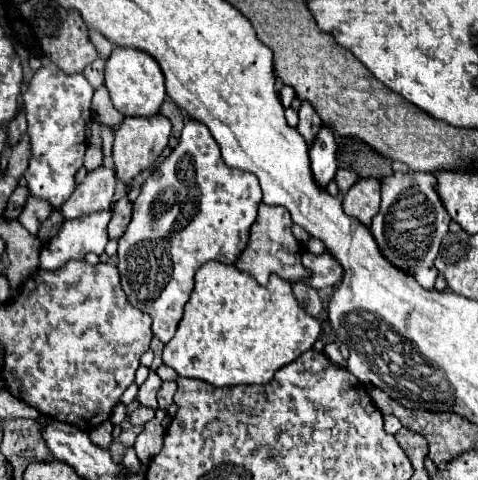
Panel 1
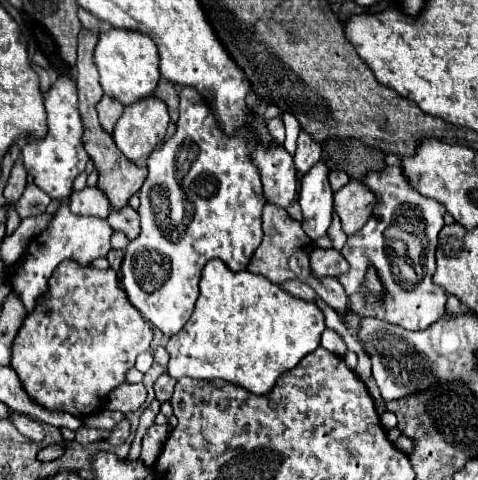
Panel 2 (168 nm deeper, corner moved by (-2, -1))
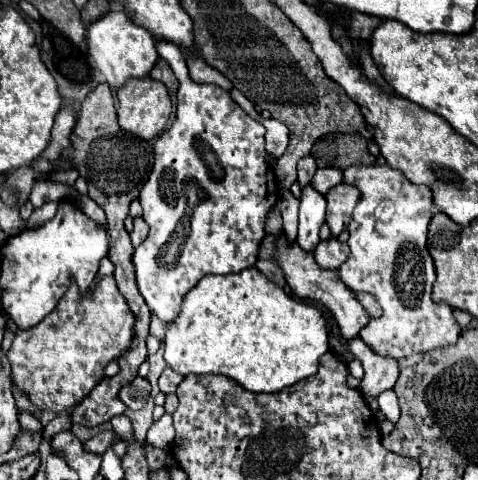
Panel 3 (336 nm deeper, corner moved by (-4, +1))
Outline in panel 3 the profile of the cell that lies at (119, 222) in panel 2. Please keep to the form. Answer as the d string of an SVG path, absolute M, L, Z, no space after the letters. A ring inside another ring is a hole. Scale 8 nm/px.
M142 217L134 219L134 229L132 229L132 233L130 233L130 237L132 237L132 245L138 247L138 245L146 239L146 235L148 235L148 225L146 225L146 221L144 221Z

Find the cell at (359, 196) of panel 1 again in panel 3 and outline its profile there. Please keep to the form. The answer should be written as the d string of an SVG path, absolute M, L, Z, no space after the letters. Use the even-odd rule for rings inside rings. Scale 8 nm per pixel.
M340 183L340 185L332 187L324 197L326 197L326 203L328 203L326 225L330 227L332 237L338 237L348 227L352 211L360 201L360 191L352 185Z

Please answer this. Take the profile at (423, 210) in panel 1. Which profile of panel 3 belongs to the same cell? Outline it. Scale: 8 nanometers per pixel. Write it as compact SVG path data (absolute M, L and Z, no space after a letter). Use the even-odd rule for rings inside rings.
M352 165L342 171L344 183L354 185L360 191L360 201L356 211L352 213L352 221L348 225L350 239L350 255L344 265L340 265L340 279L352 291L366 291L370 293L382 307L384 315L380 319L370 319L370 323L362 329L360 337L368 343L378 355L402 359L414 353L426 353L428 349L452 345L460 337L460 327L454 319L454 313L448 305L436 305L432 301L432 283L436 279L434 261L426 249L426 235L430 223L430 207L432 207L432 193L424 185L412 185L398 169L388 165Z

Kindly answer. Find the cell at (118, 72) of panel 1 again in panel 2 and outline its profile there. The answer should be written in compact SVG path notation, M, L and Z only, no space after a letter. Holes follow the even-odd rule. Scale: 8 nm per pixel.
M108 29L98 39L94 57L100 71L100 85L108 97L120 101L122 105L130 105L154 95L160 81L160 55L150 37L126 29Z

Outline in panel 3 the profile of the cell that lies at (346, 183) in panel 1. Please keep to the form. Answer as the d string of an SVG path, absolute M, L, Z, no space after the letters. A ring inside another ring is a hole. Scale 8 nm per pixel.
M324 167L324 169L318 169L314 179L312 179L312 187L318 191L318 193L326 193L328 189L336 187L342 183L342 171L336 169L336 167Z

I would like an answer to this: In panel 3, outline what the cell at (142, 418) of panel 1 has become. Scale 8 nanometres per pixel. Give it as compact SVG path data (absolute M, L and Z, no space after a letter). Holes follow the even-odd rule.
M100 431L98 435L94 435L92 439L88 439L88 441L84 443L84 451L90 451L90 453L104 453L114 441L116 441L114 431Z

